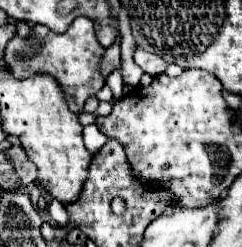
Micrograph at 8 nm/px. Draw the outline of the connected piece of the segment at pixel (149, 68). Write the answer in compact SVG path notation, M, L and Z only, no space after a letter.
M136 47L136 51L134 51L134 63L140 65L144 69L144 73L150 73L150 75L158 75L158 73L162 73L166 69L164 59L160 59L160 57L152 55L152 53L146 53L140 47Z

